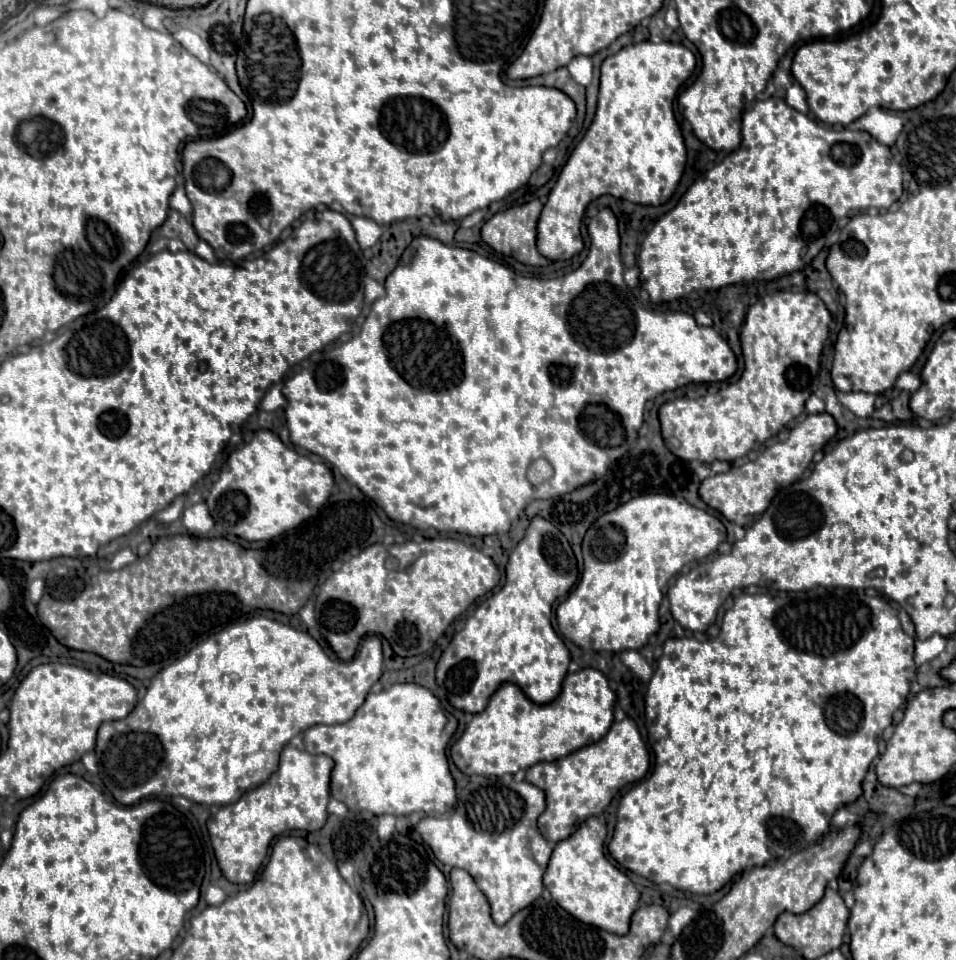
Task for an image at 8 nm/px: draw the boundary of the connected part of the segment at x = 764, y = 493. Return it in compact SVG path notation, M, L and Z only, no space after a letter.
M827 412L807 414L805 420L801 420L791 430L791 434L785 442L775 442L757 460L737 466L731 472L717 474L713 478L703 480L701 488L699 488L699 496L707 506L711 506L713 510L719 510L729 522L735 522L739 526L749 526L759 514L765 512L767 504L771 502L771 498L775 496L775 492L779 488L793 484L803 476L803 472L813 462L815 452L823 450L823 446L835 434L837 434L837 424L831 414L827 414Z

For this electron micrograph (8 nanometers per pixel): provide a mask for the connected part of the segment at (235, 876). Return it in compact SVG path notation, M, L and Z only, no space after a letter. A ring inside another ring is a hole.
M295 746L281 752L279 770L261 786L245 792L239 802L221 806L207 822L215 858L223 876L233 884L251 884L267 858L273 838L291 830L321 830L327 820L333 760L313 756Z

